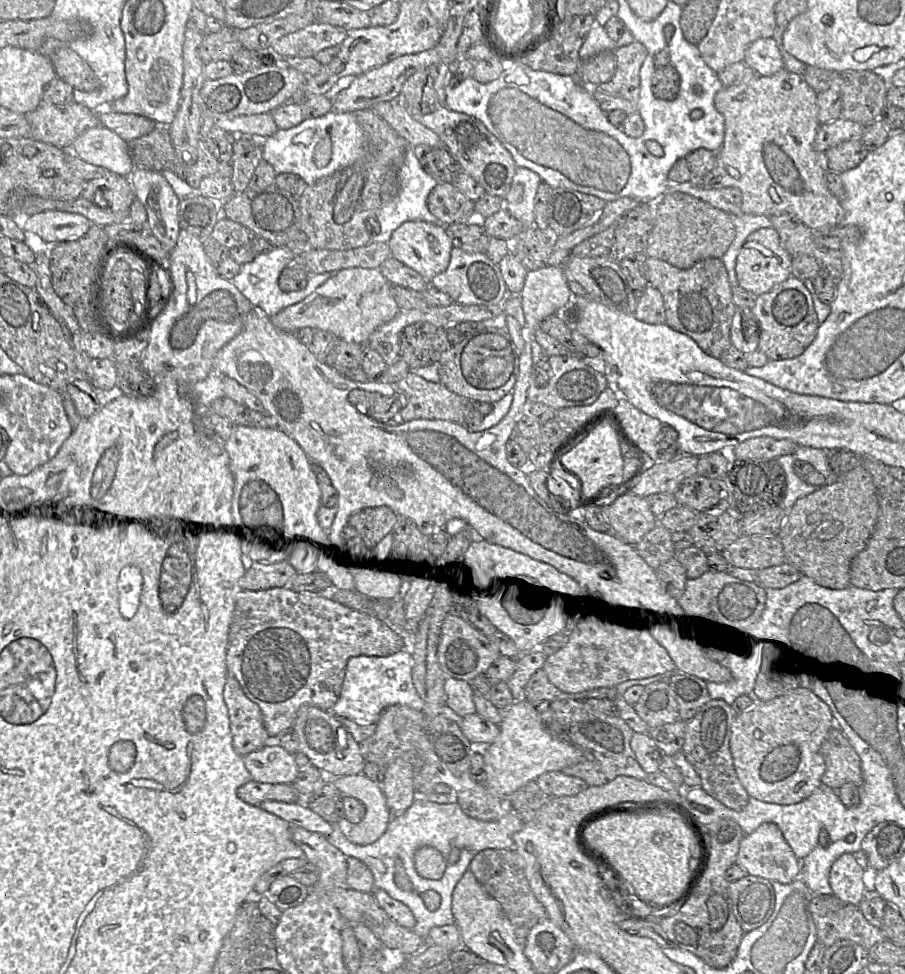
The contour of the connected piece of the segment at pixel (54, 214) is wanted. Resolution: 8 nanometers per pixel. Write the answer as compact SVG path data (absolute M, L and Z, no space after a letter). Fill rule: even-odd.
M58 210L43 211L22 219L24 232L37 234L48 245L76 240L91 225L81 214Z

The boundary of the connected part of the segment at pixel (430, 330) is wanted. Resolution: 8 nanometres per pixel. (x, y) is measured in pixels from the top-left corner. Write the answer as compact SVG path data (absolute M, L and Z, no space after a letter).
M416 322L405 327L400 333L400 357L410 370L437 364L442 354L450 348L446 328L438 327L429 322Z

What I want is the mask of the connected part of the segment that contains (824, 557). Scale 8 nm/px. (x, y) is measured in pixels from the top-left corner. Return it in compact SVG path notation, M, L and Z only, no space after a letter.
M858 466L814 493L798 499L779 533L785 562L816 584L834 590L850 586L850 565L867 545L879 515L876 487L870 473Z

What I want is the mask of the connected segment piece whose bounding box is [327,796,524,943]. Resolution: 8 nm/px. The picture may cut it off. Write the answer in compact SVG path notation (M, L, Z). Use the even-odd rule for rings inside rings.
M418 796L407 810L392 816L383 835L372 844L353 844L346 837L347 827L345 825L333 825L333 830L327 836L327 840L346 857L354 857L362 861L373 874L374 888L386 891L390 897L405 904L416 921L412 928L413 932L426 943L430 943L428 934L431 928L455 924L452 913L453 890L469 869L473 857L485 849L514 849L513 835L523 827L524 821L516 812L510 812L499 820L482 821L465 814L456 801L438 804L429 801L427 796ZM422 846L436 848L447 861L447 866L440 879L425 879L417 873L414 866L414 854ZM453 847L461 849L461 853L459 861L450 864L448 857ZM396 863L402 863L413 885L411 891L405 891L395 883ZM428 891L434 891L440 897L439 906L435 910L429 910L426 907L425 896L430 895Z

